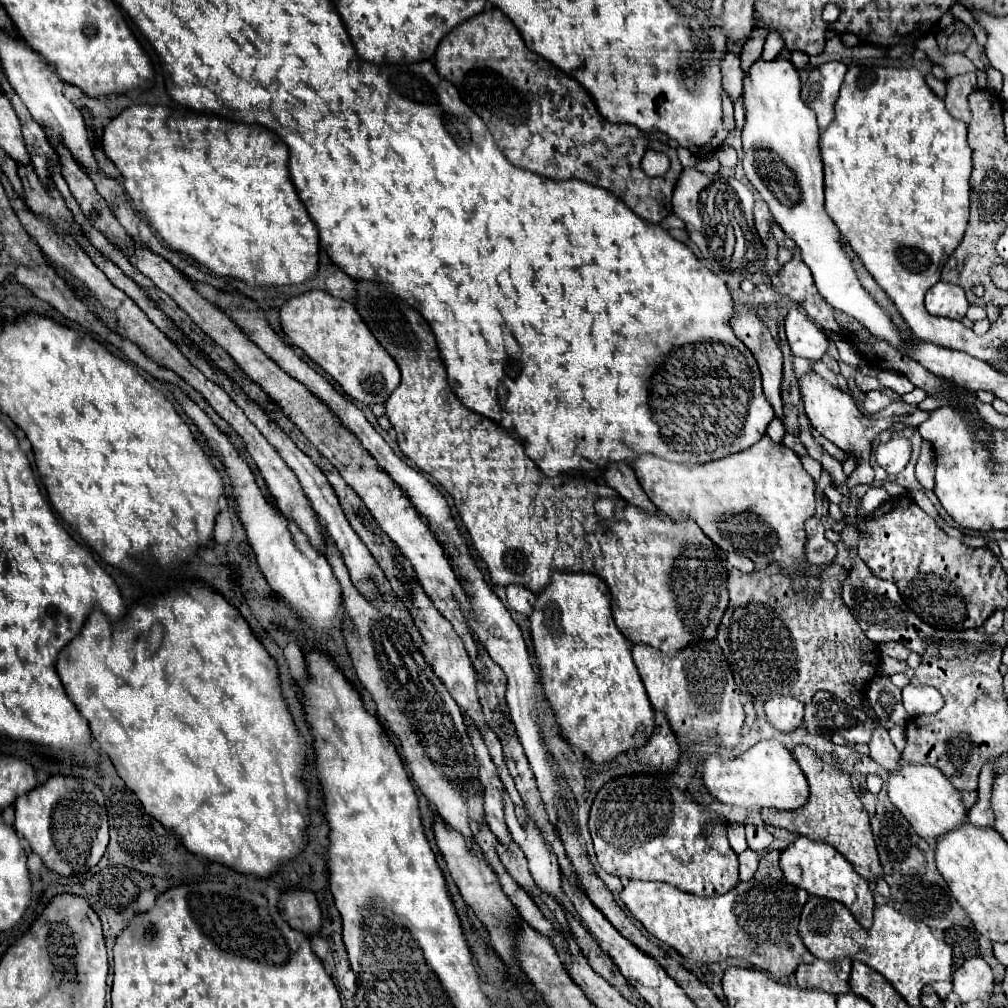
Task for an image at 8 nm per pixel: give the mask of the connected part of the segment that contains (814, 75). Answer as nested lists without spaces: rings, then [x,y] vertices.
[[[841,62],[821,64],[815,70],[811,70],[809,80],[801,90],[801,98],[811,110],[815,110],[821,130],[825,130],[835,118],[833,106],[839,96],[839,86],[843,82],[845,72],[847,68]]]

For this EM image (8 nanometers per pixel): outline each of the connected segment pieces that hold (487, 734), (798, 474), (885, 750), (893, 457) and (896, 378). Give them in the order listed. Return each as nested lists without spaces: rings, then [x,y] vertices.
[[[411,582],[409,584],[409,596],[411,596],[411,608],[409,608],[409,616],[413,618],[413,624],[415,628],[419,630],[421,634],[421,644],[419,644],[419,652],[423,652],[423,658],[431,664],[433,672],[443,680],[443,684],[447,684],[447,690],[451,692],[451,696],[455,696],[455,702],[459,704],[459,708],[463,708],[463,712],[479,726],[481,730],[481,736],[489,748],[489,754],[497,766],[497,772],[499,772],[499,778],[505,786],[505,790],[509,792],[513,804],[515,804],[515,814],[519,816],[519,820],[523,822],[523,818],[527,816],[525,814],[525,806],[523,806],[523,800],[515,788],[515,782],[505,766],[505,760],[503,760],[503,754],[501,754],[501,742],[497,738],[497,734],[489,728],[487,720],[485,720],[485,714],[481,710],[481,704],[479,704],[479,698],[477,698],[477,680],[475,680],[475,670],[473,670],[473,664],[463,648],[463,642],[459,640],[457,632],[451,628],[451,624],[437,612],[437,608],[433,606],[433,602],[427,598],[425,590],[419,586],[419,582]]]
[[[763,436],[755,446],[709,464],[673,464],[657,456],[643,454],[639,460],[635,460],[633,470],[651,502],[665,516],[669,516],[671,520],[691,518],[725,552],[735,550],[751,558],[755,564],[775,562],[785,576],[791,576],[791,586],[795,588],[795,592],[803,594],[807,600],[817,598],[821,580],[817,580],[817,576],[803,574],[803,568],[807,564],[805,520],[815,514],[815,482],[805,472],[805,468],[801,466],[801,458],[793,450],[789,450],[783,444],[775,444],[769,436]]]
[[[875,722],[875,730],[871,734],[871,742],[869,742],[869,748],[871,748],[871,758],[881,764],[885,770],[889,772],[895,772],[901,764],[901,752],[897,752],[897,748],[893,746],[891,738],[889,738],[889,732],[883,724]]]
[[[891,438],[889,442],[881,444],[875,450],[877,462],[881,468],[885,468],[885,472],[891,476],[897,476],[905,464],[909,462],[911,456],[911,442],[907,438]]]
[[[881,370],[879,374],[877,374],[877,380],[881,382],[881,386],[883,388],[887,388],[887,390],[893,390],[893,392],[897,392],[899,396],[903,396],[903,394],[907,394],[907,392],[911,392],[915,386],[903,376],[903,374],[897,374],[897,372],[887,372],[887,370]]]

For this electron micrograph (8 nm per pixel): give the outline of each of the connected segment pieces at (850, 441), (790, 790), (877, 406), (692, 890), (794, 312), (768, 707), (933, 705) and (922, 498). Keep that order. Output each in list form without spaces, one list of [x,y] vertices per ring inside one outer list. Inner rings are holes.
[[[807,372],[799,378],[799,386],[801,386],[801,396],[803,396],[803,402],[805,402],[805,412],[807,412],[807,418],[811,420],[813,428],[825,436],[827,440],[831,440],[835,446],[839,446],[843,452],[852,454],[855,457],[856,467],[851,476],[848,477],[846,485],[851,490],[858,484],[872,484],[874,481],[874,471],[870,465],[871,446],[873,446],[873,440],[877,438],[879,432],[887,430],[889,426],[893,424],[903,423],[907,426],[918,427],[921,423],[926,421],[930,416],[930,411],[924,411],[917,408],[913,413],[898,417],[887,417],[883,420],[873,420],[873,418],[867,418],[859,412],[859,408],[855,406],[853,398],[831,386],[827,380],[823,380],[819,374],[815,372]]]
[[[763,740],[749,748],[745,754],[727,760],[719,756],[709,756],[703,762],[701,778],[711,792],[723,804],[733,804],[741,808],[777,808],[777,810],[797,810],[807,804],[809,784],[799,768],[793,754],[777,740]]]
[[[873,390],[873,392],[867,392],[863,404],[865,404],[865,410],[869,410],[869,412],[879,412],[879,410],[883,410],[885,406],[891,404],[891,398],[889,398],[885,392]]]
[[[639,774],[639,776],[621,776],[607,782],[597,792],[597,798],[593,802],[589,816],[589,830],[595,844],[599,866],[607,874],[625,876],[629,880],[667,882],[695,896],[725,894],[731,888],[735,888],[735,884],[739,884],[739,862],[737,862],[737,854],[729,846],[725,820],[705,812],[701,804],[693,802],[687,794],[681,794],[671,780]]]
[[[799,308],[789,310],[785,318],[785,332],[787,332],[787,340],[795,356],[819,360],[827,352],[827,346],[829,346],[827,336]]]
[[[779,696],[765,702],[765,714],[769,724],[777,730],[793,732],[803,722],[803,704],[799,704],[799,700],[795,698]]]
[[[905,686],[903,688],[903,706],[911,716],[923,716],[923,714],[935,714],[943,708],[945,700],[937,692],[937,688],[925,686],[925,688],[915,688],[915,686]]]
[[[911,491],[910,495],[914,500],[914,502],[929,516],[931,516],[935,520],[941,519],[935,506],[932,504],[932,502],[928,499],[928,497],[923,492]]]

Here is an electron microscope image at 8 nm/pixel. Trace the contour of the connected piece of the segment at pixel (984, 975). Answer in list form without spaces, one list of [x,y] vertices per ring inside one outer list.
[[[969,958],[953,974],[953,992],[965,1004],[969,1000],[987,1000],[993,994],[993,972],[981,958]]]

